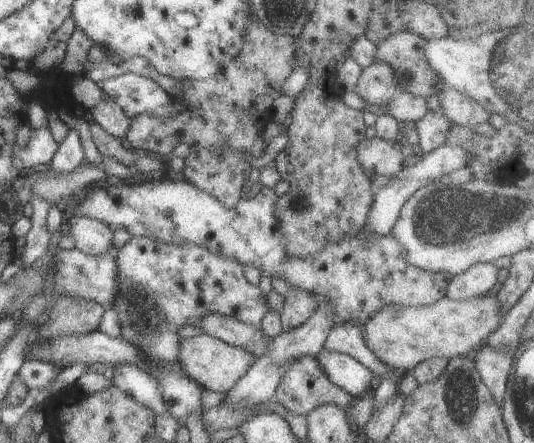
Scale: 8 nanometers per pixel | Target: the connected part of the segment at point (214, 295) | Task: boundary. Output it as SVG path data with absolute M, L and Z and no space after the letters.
M135 236L118 247L112 257L117 268L117 293L111 308L119 318L119 326L121 326L119 337L147 354L149 368L145 372L161 387L161 398L165 402L167 413L175 419L185 419L191 412L202 412L203 406L199 401L202 387L185 373L177 360L177 350L179 350L177 344L182 339L177 333L178 328L193 326L201 316L209 313L229 315L239 322L260 326L261 318L267 311L266 294L258 287L247 283L242 266L237 260L233 260L231 256L211 254L209 250L205 250L205 246L195 246L189 242L184 242L182 245L171 244Z

